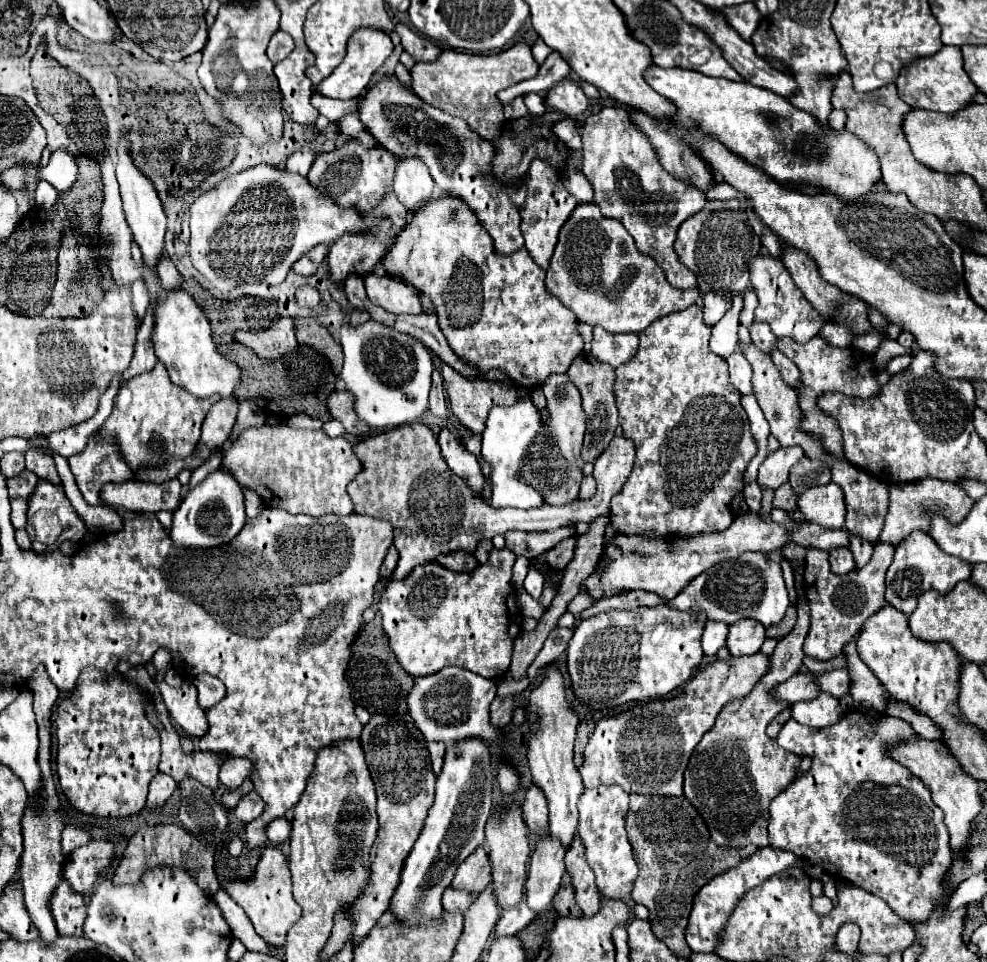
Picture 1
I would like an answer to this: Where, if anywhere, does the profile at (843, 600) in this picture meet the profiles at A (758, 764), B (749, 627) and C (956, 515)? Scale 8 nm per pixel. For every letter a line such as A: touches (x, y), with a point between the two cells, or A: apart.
A: touches (809, 625)
B: apart
C: touches (888, 542)

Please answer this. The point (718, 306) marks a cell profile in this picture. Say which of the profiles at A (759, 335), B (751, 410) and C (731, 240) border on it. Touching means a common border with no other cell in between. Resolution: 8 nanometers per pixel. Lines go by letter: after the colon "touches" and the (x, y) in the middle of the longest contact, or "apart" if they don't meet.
A: apart
B: apart
C: touches (716, 294)

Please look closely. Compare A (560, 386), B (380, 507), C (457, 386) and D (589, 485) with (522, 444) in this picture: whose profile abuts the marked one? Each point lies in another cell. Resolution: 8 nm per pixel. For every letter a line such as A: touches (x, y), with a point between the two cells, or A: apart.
A: touches (522, 464)
B: touches (514, 507)
C: touches (496, 406)
D: apart

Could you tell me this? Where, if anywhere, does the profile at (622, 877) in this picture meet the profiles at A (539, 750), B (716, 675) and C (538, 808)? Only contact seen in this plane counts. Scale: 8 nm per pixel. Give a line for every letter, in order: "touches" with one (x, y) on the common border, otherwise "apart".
A: touches (578, 810)
B: touches (609, 785)
C: apart

